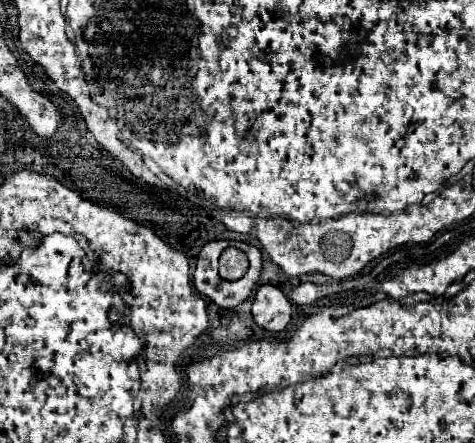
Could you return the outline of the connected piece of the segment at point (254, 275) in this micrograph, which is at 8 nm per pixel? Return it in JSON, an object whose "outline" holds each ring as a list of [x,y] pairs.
{"outline":[[[217,241],[203,245],[203,249],[197,257],[197,269],[193,273],[195,289],[223,309],[233,309],[233,307],[241,305],[251,295],[253,285],[257,283],[259,273],[261,273],[261,251],[249,243],[243,243],[243,241],[239,241],[237,247],[247,253],[249,263],[251,263],[249,271],[239,281],[223,281],[219,277],[217,249],[221,251],[221,245]]]}

